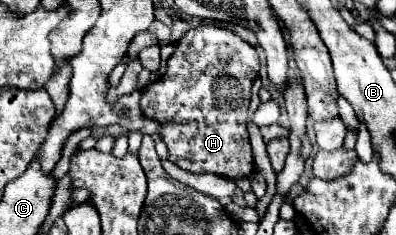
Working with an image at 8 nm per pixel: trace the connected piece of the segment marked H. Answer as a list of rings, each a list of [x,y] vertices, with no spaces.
[[[202,23],[184,33],[168,59],[166,75],[160,81],[150,83],[142,91],[140,99],[144,115],[164,125],[160,135],[168,147],[168,159],[172,163],[192,173],[212,173],[226,179],[252,175],[254,157],[248,141],[246,117],[250,107],[250,89],[258,75],[258,69],[260,63],[256,49],[228,27],[222,27],[218,23]]]

